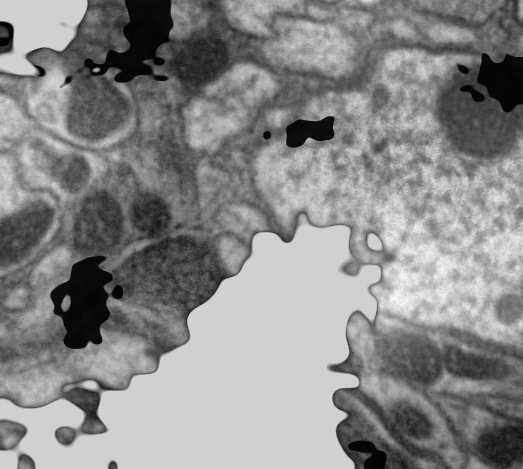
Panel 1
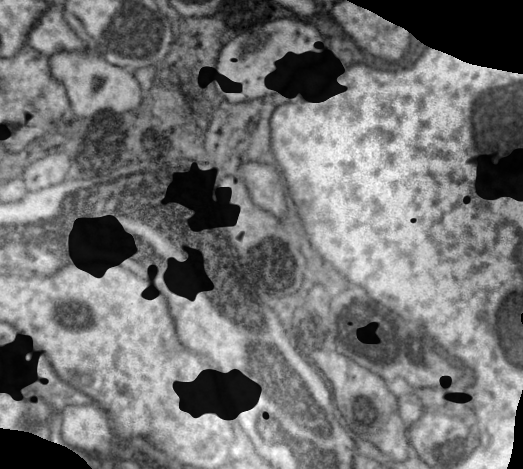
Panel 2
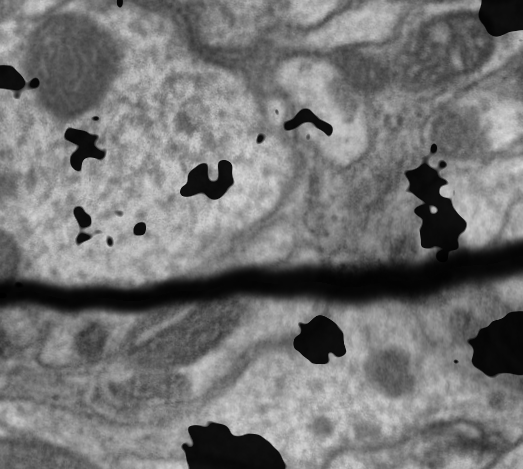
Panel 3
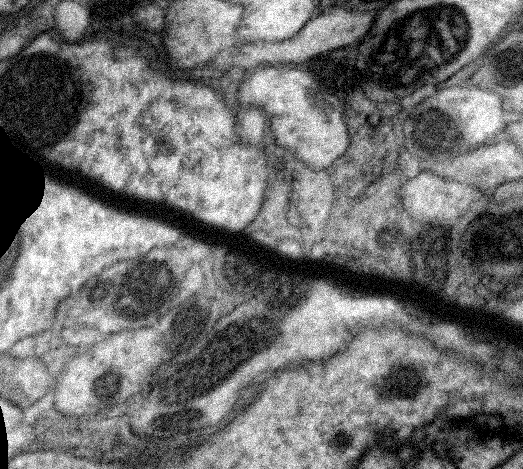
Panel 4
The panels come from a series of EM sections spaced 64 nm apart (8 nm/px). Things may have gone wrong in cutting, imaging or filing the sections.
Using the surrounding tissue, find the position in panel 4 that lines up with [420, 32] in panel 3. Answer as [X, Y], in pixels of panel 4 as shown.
[396, 30]

